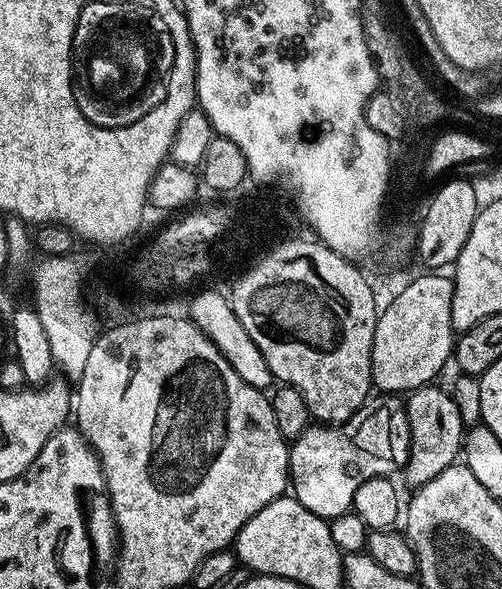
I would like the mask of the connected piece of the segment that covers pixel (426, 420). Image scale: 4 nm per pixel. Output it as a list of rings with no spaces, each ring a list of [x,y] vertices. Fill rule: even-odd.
[[[424,385],[407,396],[405,410],[409,423],[408,454],[402,469],[411,488],[419,488],[446,467],[455,464],[463,446],[464,426],[462,415],[455,401],[438,385]]]

